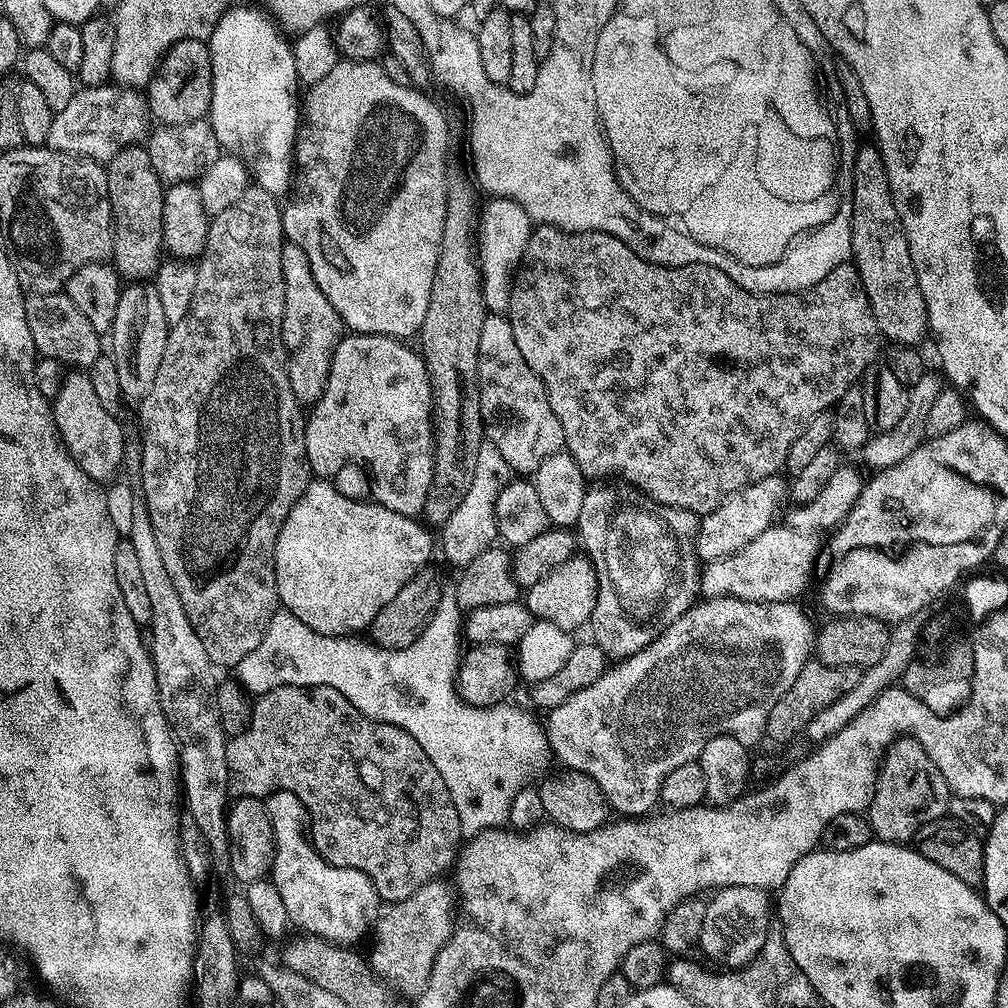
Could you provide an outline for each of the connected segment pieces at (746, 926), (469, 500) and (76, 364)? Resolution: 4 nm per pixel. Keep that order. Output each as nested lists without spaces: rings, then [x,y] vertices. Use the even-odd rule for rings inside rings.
[[[730,886],[713,891],[711,896],[712,900],[706,903],[706,919],[702,921],[699,951],[704,951],[721,969],[745,968],[762,950],[774,920],[773,905],[768,905],[769,893],[750,886]]]
[[[487,438],[482,442],[478,450],[478,462],[474,466],[474,482],[470,482],[470,490],[466,490],[466,495],[462,497],[462,502],[458,502],[458,507],[450,518],[438,532],[438,548],[444,551],[444,556],[456,567],[456,570],[463,570],[478,554],[493,547],[497,543],[496,515],[494,506],[498,500],[498,494],[504,487],[514,479],[512,467],[502,458],[498,446],[490,442]]]
[[[64,292],[29,295],[24,301],[26,306],[26,322],[30,322],[30,338],[34,338],[34,346],[40,356],[54,358],[54,362],[63,364],[72,370],[87,370],[102,355],[100,348],[101,333],[90,326],[86,317],[78,311],[78,306],[70,302]]]

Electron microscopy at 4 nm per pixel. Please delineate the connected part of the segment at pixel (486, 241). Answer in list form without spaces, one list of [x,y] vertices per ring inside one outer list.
[[[504,196],[485,199],[478,212],[478,227],[474,232],[474,252],[478,257],[480,271],[480,290],[485,309],[492,314],[507,313],[512,281],[520,259],[524,256],[526,242],[530,242],[530,234],[534,221],[518,206],[518,202],[507,200]]]

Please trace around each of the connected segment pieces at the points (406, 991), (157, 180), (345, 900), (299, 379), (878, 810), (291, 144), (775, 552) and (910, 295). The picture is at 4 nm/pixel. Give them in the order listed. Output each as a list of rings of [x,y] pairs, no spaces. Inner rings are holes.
[[[443,879],[426,882],[426,886],[410,894],[410,898],[385,907],[374,924],[376,941],[372,944],[371,967],[397,993],[408,998],[419,997],[424,991],[434,962],[454,933],[452,915],[458,912],[458,896],[451,883],[444,883]]]
[[[139,143],[118,150],[112,160],[107,161],[108,193],[112,203],[115,240],[112,247],[114,267],[128,282],[144,282],[155,277],[165,251],[162,234],[162,202],[165,185],[150,162],[147,147]]]
[[[272,792],[266,798],[268,817],[274,830],[274,862],[270,879],[274,886],[278,886],[278,894],[282,894],[282,903],[286,906],[286,914],[293,925],[301,928],[301,933],[309,936],[319,936],[321,940],[331,942],[336,946],[352,946],[359,936],[369,935],[374,921],[382,908],[382,901],[376,893],[376,887],[362,870],[353,868],[339,868],[328,864],[316,853],[312,841],[306,835],[306,813],[302,802],[289,792]]]
[[[285,243],[282,250],[282,282],[284,283],[284,313],[282,314],[282,342],[288,352],[290,386],[301,405],[311,406],[322,394],[330,372],[334,350],[340,345],[346,329],[338,318],[326,294],[318,290],[314,274],[310,274],[310,260],[297,244]]]
[[[901,734],[884,751],[880,773],[866,815],[872,827],[873,837],[886,844],[907,845],[915,841],[918,830],[926,822],[941,819],[947,813],[950,793],[942,770],[934,766],[930,754],[916,741],[915,736]]]
[[[237,3],[222,14],[222,18],[218,22],[218,26],[214,26],[214,34],[208,37],[206,43],[208,53],[212,59],[212,110],[210,119],[212,121],[212,129],[218,138],[221,149],[227,155],[236,156],[248,167],[249,177],[254,181],[255,187],[266,190],[266,194],[277,198],[284,198],[289,195],[290,189],[294,184],[294,153],[296,151],[296,130],[300,126],[302,119],[302,100],[298,95],[296,97],[296,88],[298,89],[298,81],[296,71],[294,70],[294,54],[292,53],[292,44],[284,41],[285,33],[282,31],[281,25],[267,11],[265,13],[260,8],[251,8],[248,4]]]
[[[779,526],[762,530],[762,534],[758,534],[754,542],[746,542],[742,550],[726,558],[707,561],[703,565],[698,585],[699,595],[710,600],[728,596],[755,604],[787,604],[795,601],[800,598],[796,596],[803,594],[812,578],[812,566],[816,562],[816,539],[817,537],[807,530],[795,532],[792,528],[779,528]]]
[[[861,143],[854,154],[854,186],[852,187],[852,255],[858,274],[862,278],[862,286],[866,290],[866,298],[872,307],[874,318],[880,327],[880,335],[892,344],[919,345],[923,336],[929,335],[928,311],[922,298],[922,290],[918,286],[918,274],[914,270],[914,262],[910,258],[910,246],[906,242],[906,234],[902,222],[898,218],[898,210],[894,206],[894,198],[890,190],[890,182],[886,174],[886,162],[882,162],[882,154],[875,143]]]

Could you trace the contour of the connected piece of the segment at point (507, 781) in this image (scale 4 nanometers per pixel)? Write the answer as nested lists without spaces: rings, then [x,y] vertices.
[[[441,587],[438,606],[420,637],[410,642],[410,646],[402,650],[385,650],[360,639],[318,634],[310,630],[306,622],[294,618],[294,614],[277,610],[274,618],[270,618],[270,626],[266,626],[266,634],[262,634],[262,642],[242,658],[234,672],[240,687],[248,694],[269,692],[278,686],[326,686],[338,690],[338,694],[342,694],[342,698],[363,716],[406,730],[414,742],[426,750],[426,758],[434,762],[438,774],[442,774],[442,782],[446,782],[450,790],[450,798],[454,798],[454,810],[458,810],[460,830],[465,837],[478,837],[503,829],[509,823],[514,796],[533,783],[532,776],[545,771],[544,763],[550,760],[548,734],[541,721],[539,724],[530,713],[520,708],[508,708],[507,703],[496,704],[493,708],[471,708],[457,695],[456,672],[462,655],[462,610],[455,591],[451,587]]]

